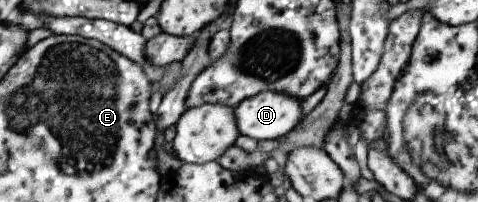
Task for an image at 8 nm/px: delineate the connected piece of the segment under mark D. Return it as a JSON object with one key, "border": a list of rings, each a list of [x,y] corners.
{"border":[[[272,91],[241,100],[234,108],[239,134],[256,140],[276,140],[290,132],[304,116],[300,100]]]}

